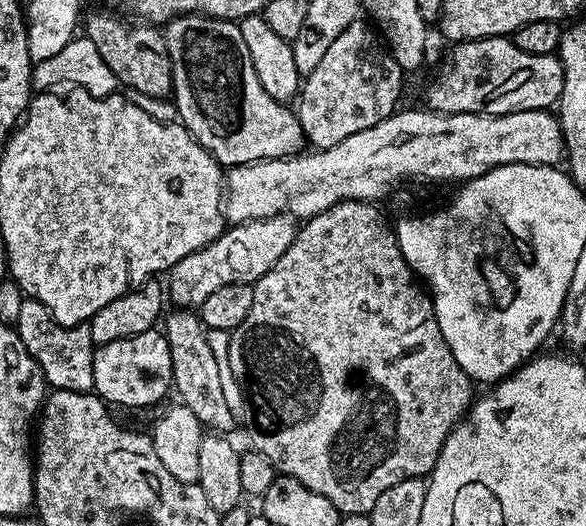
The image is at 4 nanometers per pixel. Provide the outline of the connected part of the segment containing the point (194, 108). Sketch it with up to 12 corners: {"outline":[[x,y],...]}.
{"outline":[[238,23],[162,29],[178,123],[220,165],[302,153]]}

